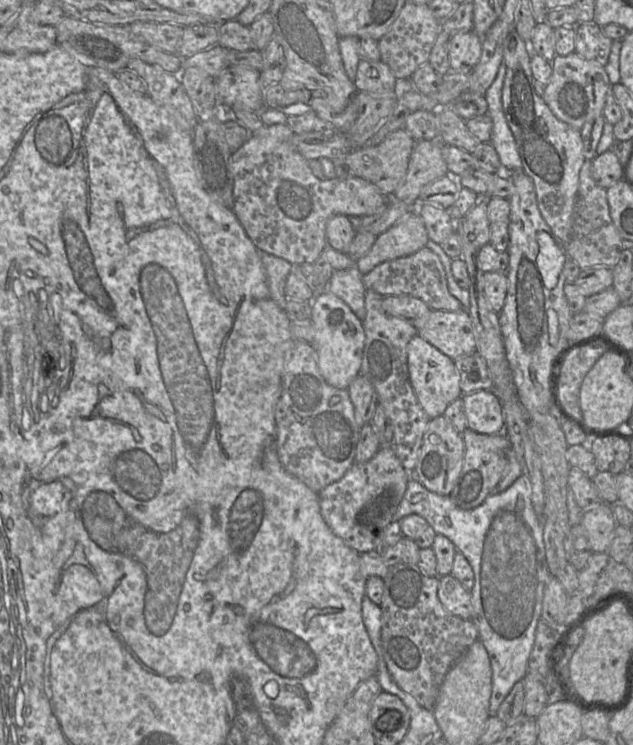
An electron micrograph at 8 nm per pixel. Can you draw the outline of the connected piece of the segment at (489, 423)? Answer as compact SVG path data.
M493 390L462 395L468 429L485 435L505 434L501 402Z

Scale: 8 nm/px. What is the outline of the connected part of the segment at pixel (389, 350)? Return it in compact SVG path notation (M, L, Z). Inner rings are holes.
M366 289L366 317L363 323L365 344L362 353L360 374L372 384L393 429L391 446L404 469L412 474L419 455L423 436L430 418L424 412L410 382L407 345L418 334L418 330L408 321L387 314L382 308L383 297Z

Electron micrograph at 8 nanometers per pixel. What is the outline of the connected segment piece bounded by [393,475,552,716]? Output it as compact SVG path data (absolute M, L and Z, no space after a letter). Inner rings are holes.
M522 475L506 490L487 497L477 508L464 510L450 496L431 492L411 477L393 515L393 521L396 522L411 514L423 517L436 534L447 537L455 545L473 569L471 621L490 659L490 716L496 716L513 686L528 673L528 659L541 620L545 589L552 578L542 522L533 508L531 496L531 482Z

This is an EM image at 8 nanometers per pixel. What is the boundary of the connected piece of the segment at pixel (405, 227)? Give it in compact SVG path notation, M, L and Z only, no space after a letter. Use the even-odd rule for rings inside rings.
M413 213L377 236L367 254L355 261L355 266L365 275L383 262L417 252L427 245L428 240L422 218Z

